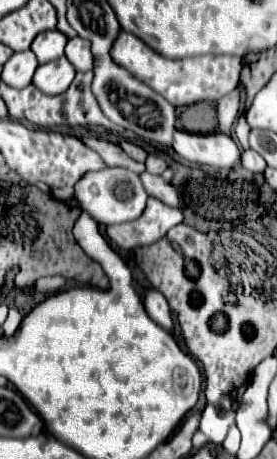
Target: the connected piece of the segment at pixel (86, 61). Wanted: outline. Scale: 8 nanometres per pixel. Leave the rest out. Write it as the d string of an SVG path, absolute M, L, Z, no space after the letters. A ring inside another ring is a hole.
M70 38L68 44L66 44L66 50L64 50L66 58L72 62L72 66L80 72L86 72L86 70L92 70L92 52L90 52L90 42L88 40L82 40L82 38Z

